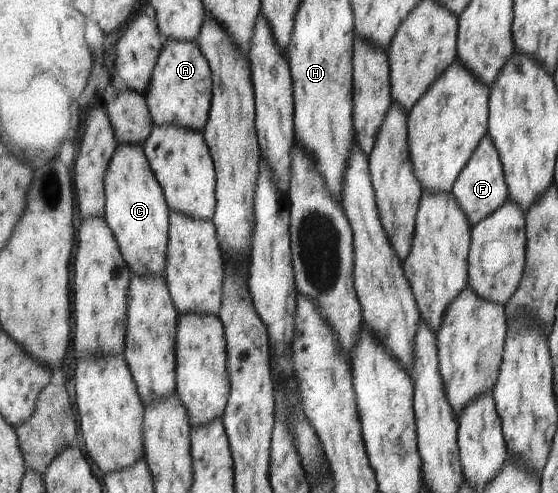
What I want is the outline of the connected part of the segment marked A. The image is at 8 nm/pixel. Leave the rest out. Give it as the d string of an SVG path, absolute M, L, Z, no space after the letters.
M167 41L153 71L146 99L154 124L172 124L204 133L213 102L213 71L197 43Z

